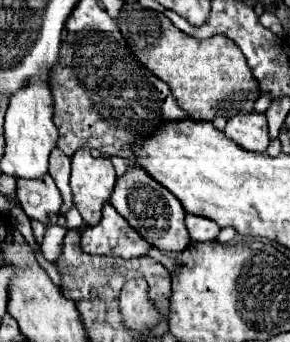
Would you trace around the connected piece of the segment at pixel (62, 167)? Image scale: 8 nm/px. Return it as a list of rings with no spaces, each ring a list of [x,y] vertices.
[[[53,148],[49,156],[49,174],[53,176],[61,196],[63,196],[63,206],[61,214],[65,214],[71,208],[71,188],[69,188],[69,172],[71,172],[71,158],[67,158],[59,148]]]

